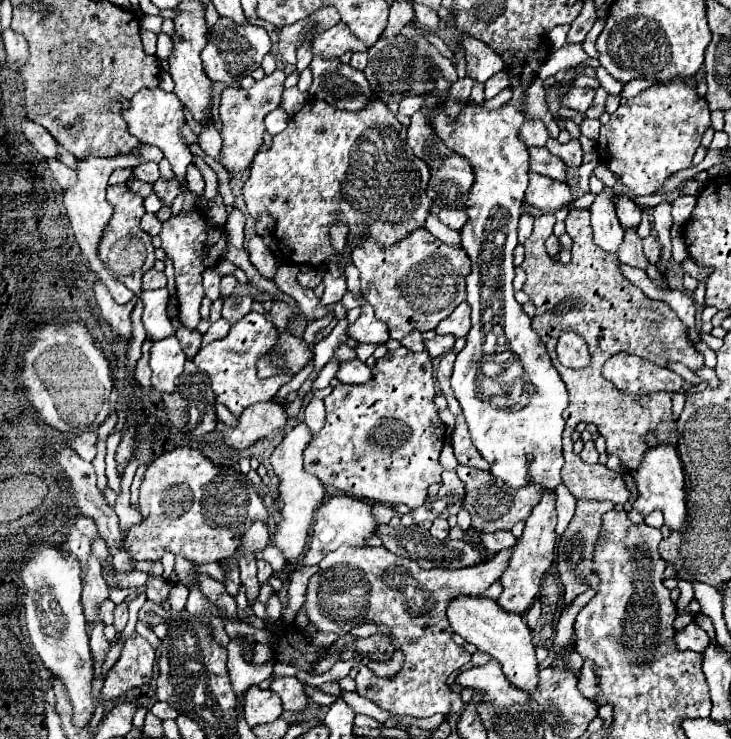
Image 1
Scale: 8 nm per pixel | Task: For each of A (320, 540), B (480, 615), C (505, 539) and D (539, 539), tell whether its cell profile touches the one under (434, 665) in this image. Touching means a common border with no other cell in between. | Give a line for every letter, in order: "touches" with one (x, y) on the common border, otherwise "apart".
A: touches (339, 547)
B: touches (449, 601)
C: touches (501, 550)
D: touches (507, 564)

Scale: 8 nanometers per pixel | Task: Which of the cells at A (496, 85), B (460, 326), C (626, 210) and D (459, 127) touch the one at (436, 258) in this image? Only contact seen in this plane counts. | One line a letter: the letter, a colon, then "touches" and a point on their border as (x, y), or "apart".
A: apart
B: touches (449, 314)
C: apart
D: touches (468, 271)

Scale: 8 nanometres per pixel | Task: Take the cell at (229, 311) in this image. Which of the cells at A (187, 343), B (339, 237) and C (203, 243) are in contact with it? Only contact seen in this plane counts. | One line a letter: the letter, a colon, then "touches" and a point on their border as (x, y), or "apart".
A: apart
B: apart
C: apart

